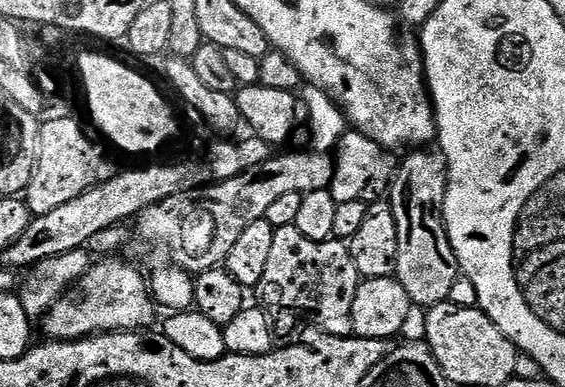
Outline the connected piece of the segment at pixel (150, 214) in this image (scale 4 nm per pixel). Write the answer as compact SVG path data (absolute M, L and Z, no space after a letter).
M303 149L297 156L271 163L268 173L263 168L252 167L238 177L166 197L166 201L148 208L142 216L143 222L148 222L148 239L152 243L160 242L172 258L169 260L181 270L189 273L209 271L212 267L221 266L228 256L233 236L220 235L223 231L232 233L243 224L265 218L270 205L283 194L305 195L307 191L329 190L335 168L331 154Z

